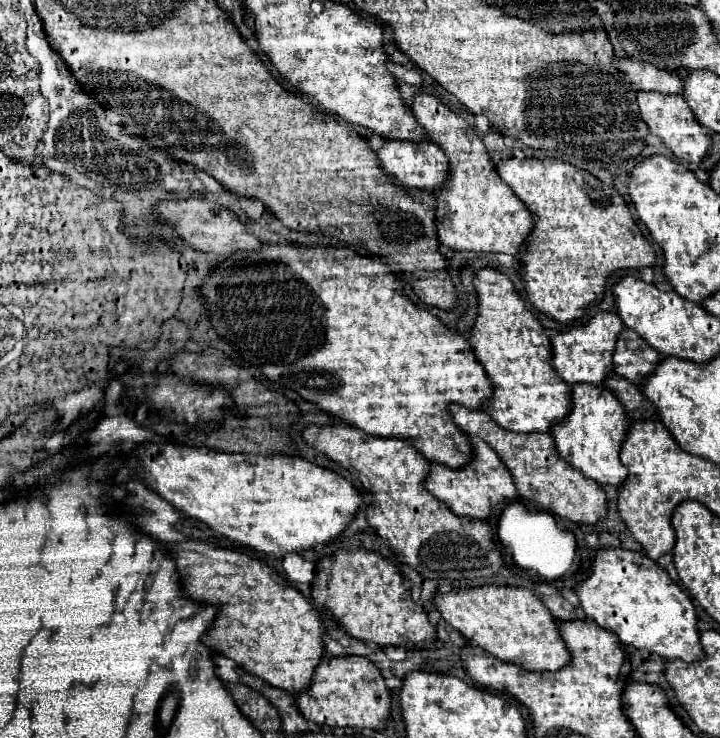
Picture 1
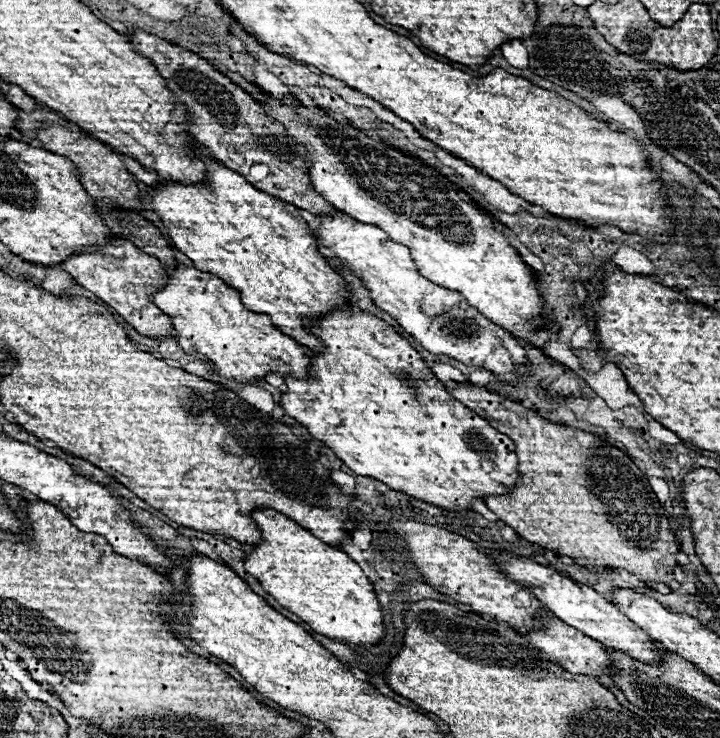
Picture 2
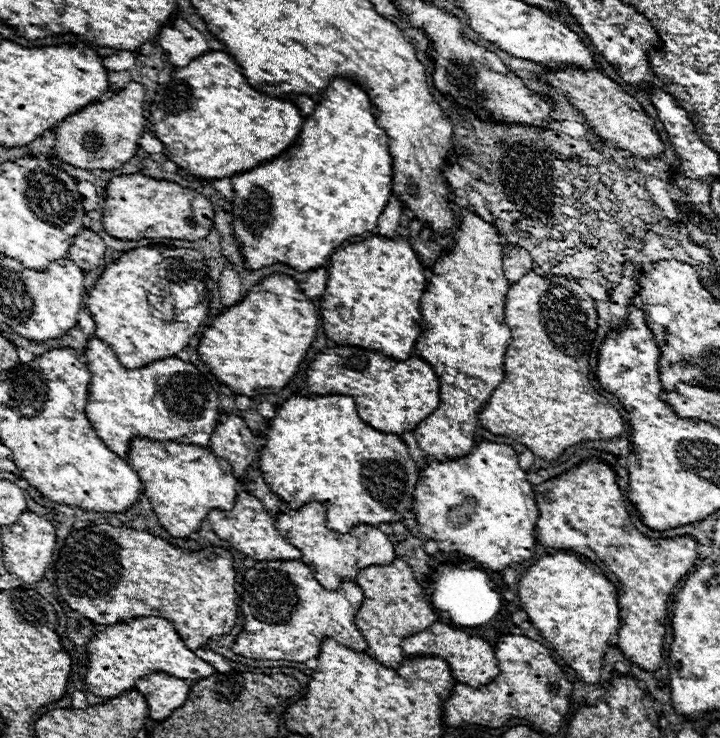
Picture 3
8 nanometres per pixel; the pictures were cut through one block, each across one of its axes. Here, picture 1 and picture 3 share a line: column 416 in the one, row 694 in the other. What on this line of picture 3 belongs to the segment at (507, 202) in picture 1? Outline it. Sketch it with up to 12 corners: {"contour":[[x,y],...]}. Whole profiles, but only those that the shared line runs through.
{"contour":[[164,618],[106,626],[88,644],[86,690],[106,700],[166,672],[216,674]]}

